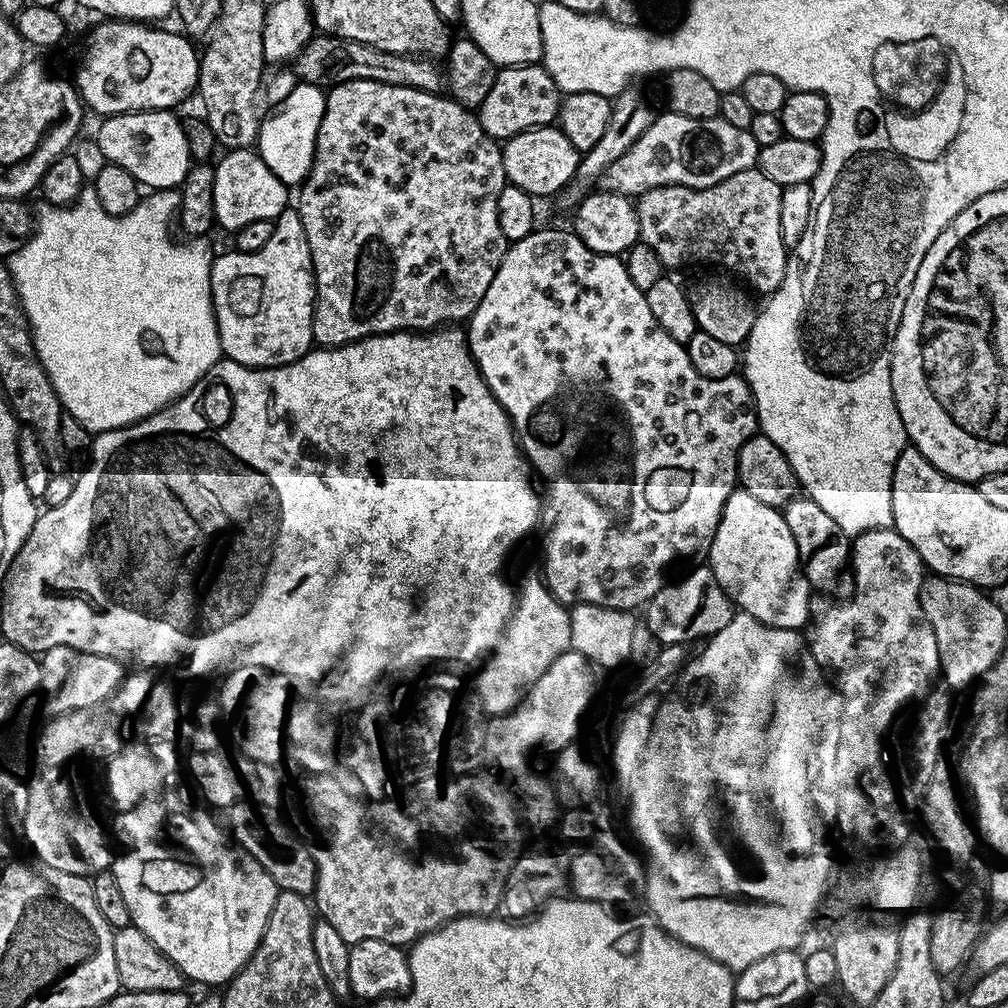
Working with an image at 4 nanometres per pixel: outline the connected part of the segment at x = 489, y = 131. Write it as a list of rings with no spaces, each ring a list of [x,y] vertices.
[[[513,64],[499,69],[486,100],[478,109],[478,119],[485,134],[497,142],[506,142],[511,136],[522,134],[531,128],[547,128],[559,117],[562,93],[550,74],[540,64]]]

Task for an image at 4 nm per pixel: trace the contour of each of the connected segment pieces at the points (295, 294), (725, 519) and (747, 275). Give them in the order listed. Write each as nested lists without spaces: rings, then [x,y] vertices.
[[[289,206],[274,222],[274,234],[257,252],[229,250],[212,262],[212,307],[220,335],[220,351],[227,359],[247,368],[281,368],[302,358],[313,347],[312,314],[316,303],[316,277],[312,275],[312,251],[302,218]]]
[[[732,492],[720,515],[712,543],[708,545],[706,559],[707,567],[712,569],[716,580],[732,597],[739,611],[749,612],[758,622],[768,624],[772,628],[800,630],[803,629],[804,623],[804,627],[809,623],[810,613],[813,611],[814,588],[804,577],[804,570],[800,567],[798,546],[794,542],[794,534],[790,534],[790,526],[784,521],[783,511],[758,502],[758,498],[754,498],[754,494],[749,492]]]
[[[759,167],[747,168],[705,188],[687,188],[681,184],[651,188],[638,197],[635,205],[640,240],[650,246],[654,254],[658,254],[665,269],[696,264],[699,260],[717,260],[722,267],[729,268],[736,276],[741,276],[745,280],[743,283],[753,293],[771,294],[785,287],[790,249],[782,242],[782,189],[774,182],[774,178],[766,178],[766,174],[762,174]]]

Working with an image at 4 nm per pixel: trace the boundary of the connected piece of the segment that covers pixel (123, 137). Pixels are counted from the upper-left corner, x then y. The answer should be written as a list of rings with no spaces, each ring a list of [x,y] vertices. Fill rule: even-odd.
[[[157,110],[154,112],[124,112],[120,116],[110,116],[99,121],[100,129],[94,132],[94,139],[98,142],[98,146],[102,146],[102,154],[106,154],[108,163],[122,166],[122,170],[130,170],[130,174],[134,174],[134,178],[140,185],[148,190],[176,190],[181,187],[186,178],[190,167],[190,157],[188,155],[188,139],[184,133],[184,125],[181,117],[176,117],[177,113],[172,110]]]

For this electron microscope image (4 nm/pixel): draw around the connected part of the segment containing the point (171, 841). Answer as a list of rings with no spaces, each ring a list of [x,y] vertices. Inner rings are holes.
[[[180,791],[156,795],[123,813],[124,844],[128,849],[124,856],[115,857],[110,870],[118,878],[122,898],[130,910],[131,927],[142,930],[178,966],[185,981],[224,986],[254,954],[270,910],[274,910],[278,889],[260,863],[224,833],[213,813],[203,803],[196,804],[195,795]]]

